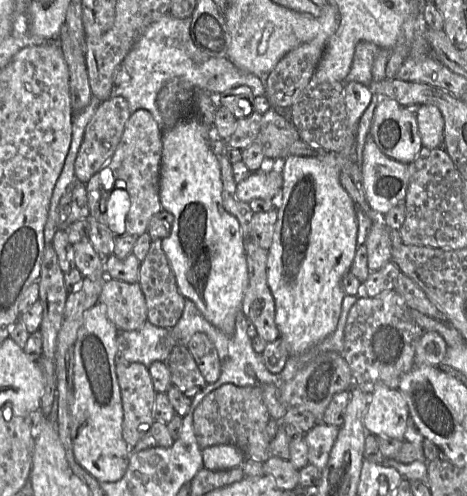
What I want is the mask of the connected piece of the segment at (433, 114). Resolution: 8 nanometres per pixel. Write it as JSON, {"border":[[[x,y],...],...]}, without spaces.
{"border":[[[421,105],[415,115],[422,146],[429,149],[442,147],[444,120],[440,110],[434,105]]]}

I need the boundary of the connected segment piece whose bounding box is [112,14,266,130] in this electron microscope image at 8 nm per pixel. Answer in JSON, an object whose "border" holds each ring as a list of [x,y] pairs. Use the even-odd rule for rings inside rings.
{"border":[[[165,15],[152,22],[133,45],[122,61],[122,66],[130,75],[130,82],[113,89],[112,96],[126,99],[130,113],[143,109],[150,112],[154,121],[163,130],[163,118],[157,106],[157,95],[172,78],[184,79],[195,89],[208,90],[215,96],[237,86],[250,87],[254,97],[266,94],[265,86],[254,74],[237,68],[228,58],[210,57],[200,51],[190,36],[191,19]]]}

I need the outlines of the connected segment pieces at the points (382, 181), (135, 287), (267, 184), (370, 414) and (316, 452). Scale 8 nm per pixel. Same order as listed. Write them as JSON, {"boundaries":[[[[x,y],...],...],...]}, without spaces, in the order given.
{"boundaries":[[[[371,132],[366,137],[361,172],[366,200],[375,212],[385,215],[398,203],[404,203],[409,183],[408,165],[383,154]]],[[[106,279],[99,302],[106,306],[107,316],[119,332],[137,330],[147,321],[146,300],[139,283],[130,284],[120,280]]],[[[266,160],[266,165],[258,171],[251,172],[249,176],[243,181],[237,183],[236,195],[240,201],[250,203],[253,199],[262,198],[271,200],[278,191],[282,189],[282,161]]],[[[376,385],[369,396],[364,416],[368,434],[403,439],[408,428],[409,409],[405,398],[398,389]]],[[[318,423],[306,433],[309,464],[322,471],[324,470],[337,440],[339,430],[340,428],[336,426]]]]}

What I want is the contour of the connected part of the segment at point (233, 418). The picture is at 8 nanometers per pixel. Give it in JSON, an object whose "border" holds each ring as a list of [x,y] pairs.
{"border":[[[224,384],[208,394],[197,406],[193,415],[193,429],[201,450],[219,444],[237,446],[245,458],[262,463],[270,457],[271,438],[267,433],[270,420],[268,409],[259,387],[239,387]]]}

